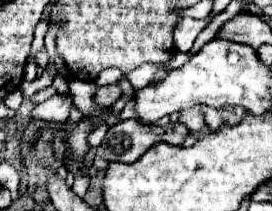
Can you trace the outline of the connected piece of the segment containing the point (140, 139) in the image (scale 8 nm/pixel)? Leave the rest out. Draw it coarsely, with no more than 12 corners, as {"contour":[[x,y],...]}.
{"contour":[[122,120],[108,128],[94,166],[134,162],[158,142],[182,146],[180,122]]}

